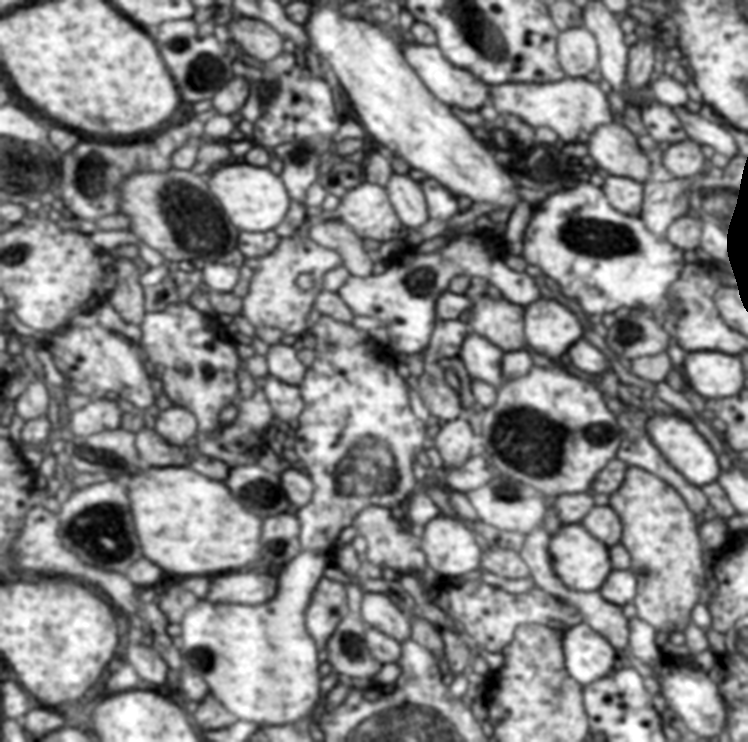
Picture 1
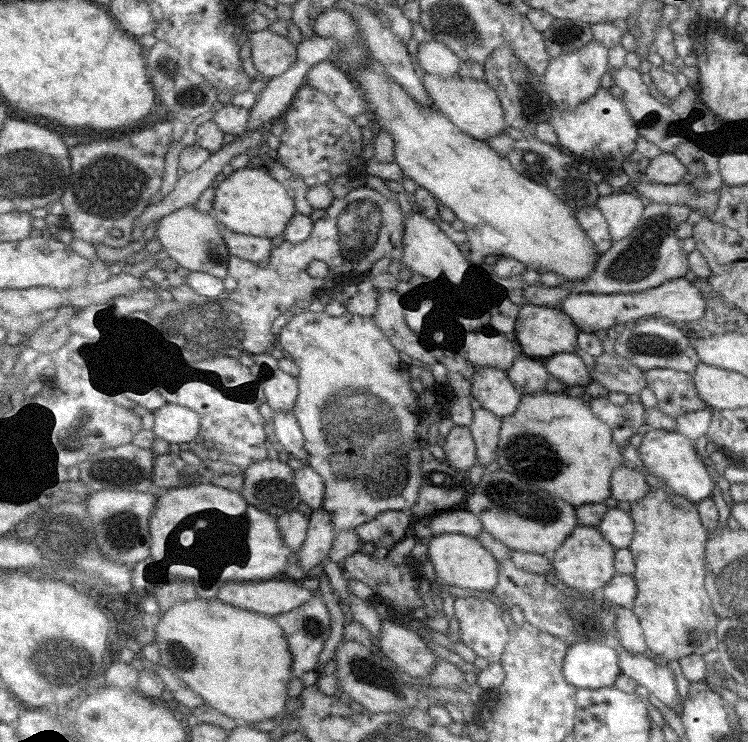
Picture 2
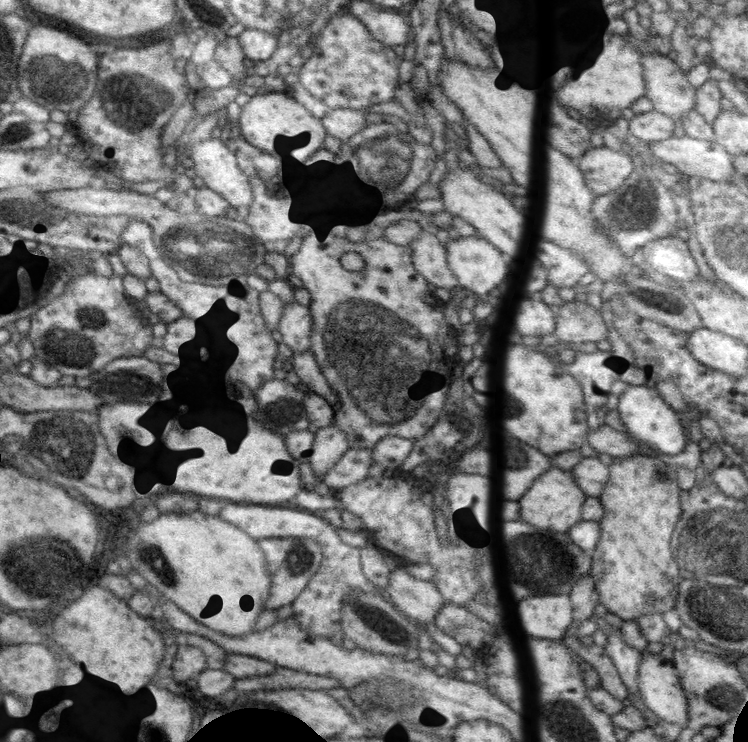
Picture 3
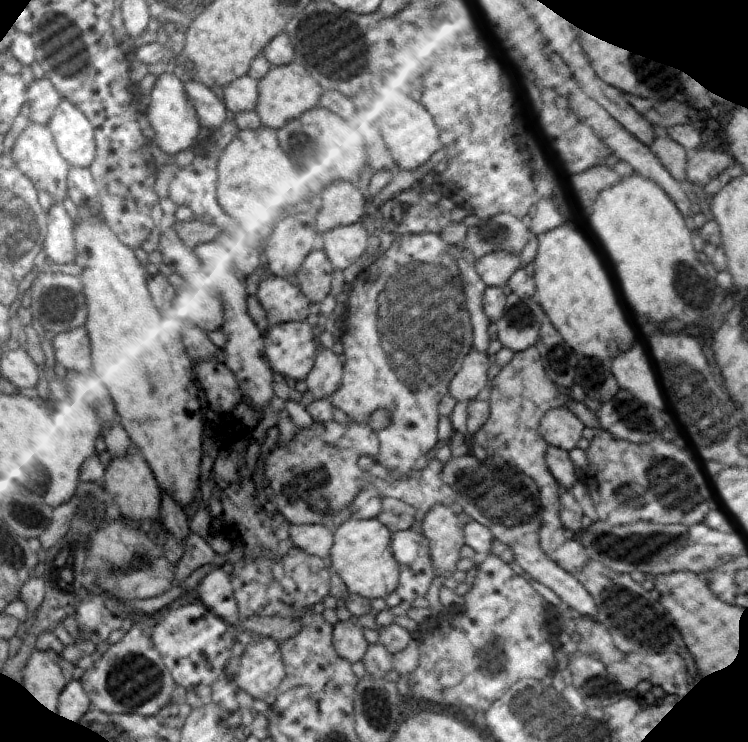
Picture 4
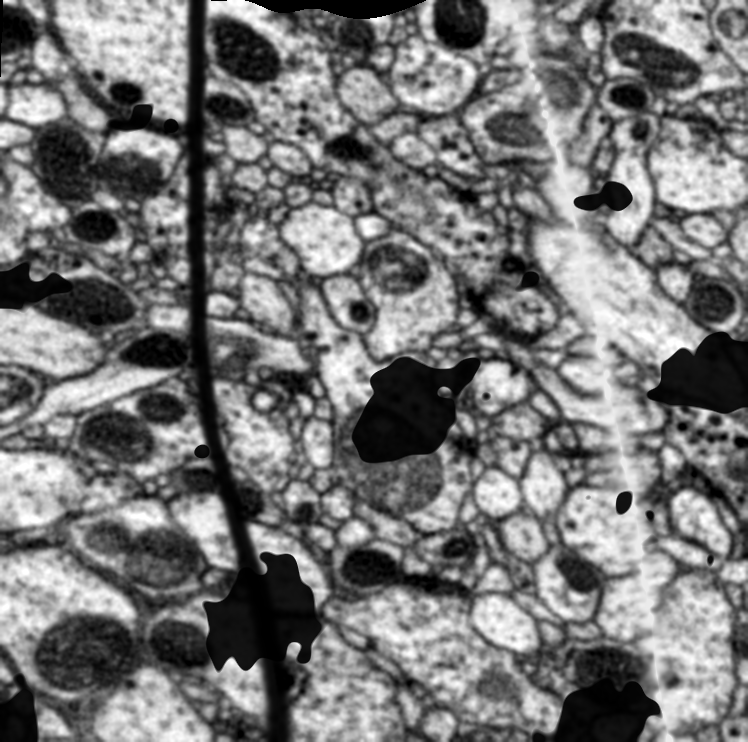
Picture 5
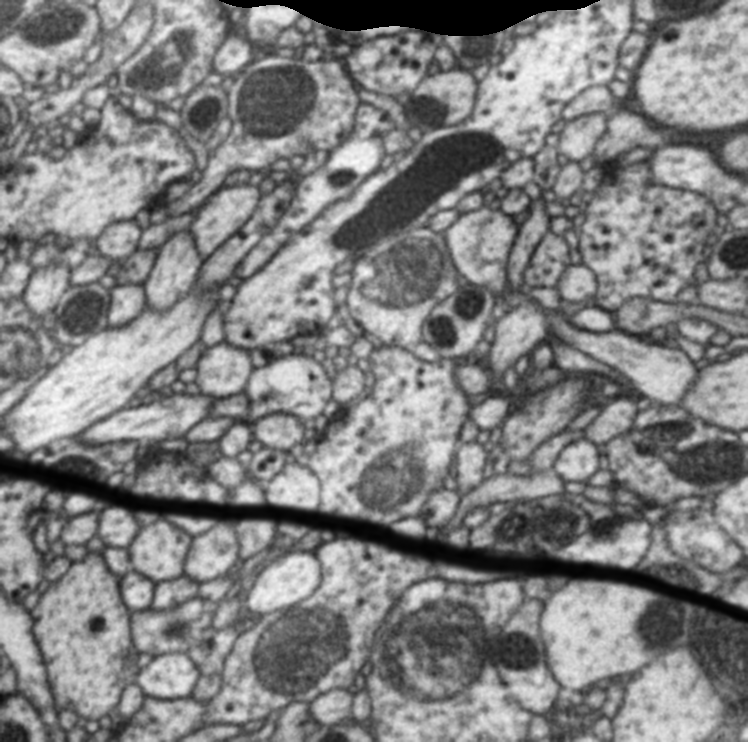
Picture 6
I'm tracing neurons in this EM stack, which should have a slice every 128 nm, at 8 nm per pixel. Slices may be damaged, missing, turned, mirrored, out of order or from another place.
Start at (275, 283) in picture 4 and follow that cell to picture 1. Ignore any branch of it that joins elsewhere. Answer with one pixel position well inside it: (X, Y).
(501, 322)

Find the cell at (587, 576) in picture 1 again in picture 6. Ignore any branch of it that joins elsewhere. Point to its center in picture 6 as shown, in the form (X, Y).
(158, 552)

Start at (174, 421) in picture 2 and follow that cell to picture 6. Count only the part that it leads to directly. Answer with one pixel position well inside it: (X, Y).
(579, 461)

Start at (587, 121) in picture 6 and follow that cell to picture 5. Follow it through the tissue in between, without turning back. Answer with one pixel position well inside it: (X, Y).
(245, 148)

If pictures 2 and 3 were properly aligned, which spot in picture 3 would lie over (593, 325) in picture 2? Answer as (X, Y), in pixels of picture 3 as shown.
(564, 272)

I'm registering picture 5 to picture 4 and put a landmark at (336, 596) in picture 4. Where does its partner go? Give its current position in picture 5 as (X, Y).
(322, 188)

